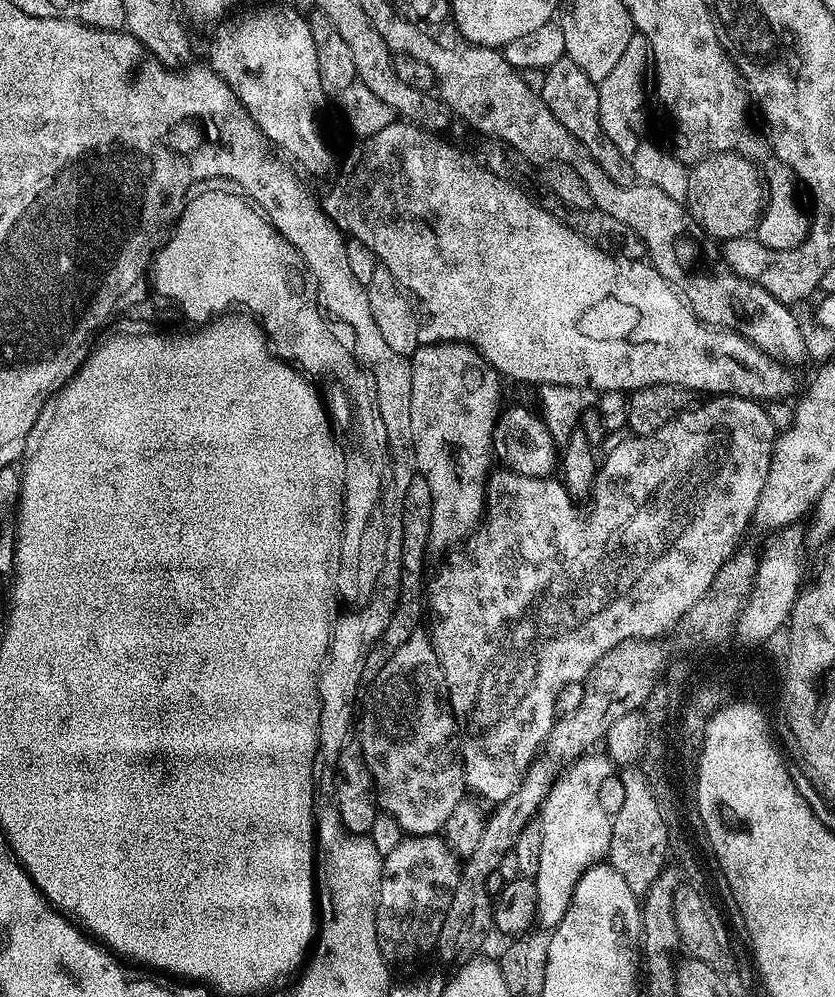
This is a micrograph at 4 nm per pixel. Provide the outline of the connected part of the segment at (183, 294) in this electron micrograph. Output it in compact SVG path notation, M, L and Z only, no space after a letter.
M208 190L192 200L191 198L185 203L184 208L181 209L180 215L177 217L175 226L169 235L169 238L163 243L163 246L157 251L155 255L152 271L152 281L158 286L158 295L161 299L168 299L177 304L178 307L184 311L185 316L198 322L197 324L204 324L220 315L230 308L236 306L244 307L245 311L250 314L258 315L266 318L266 326L272 334L276 334L276 340L300 340L300 350L302 350L302 356L300 360L304 362L304 366L314 372L317 370L319 373L324 369L324 364L328 366L330 362L333 362L334 350L336 350L336 344L332 340L326 340L326 328L324 326L318 326L323 320L318 320L318 317L323 314L317 298L316 283L314 282L313 275L310 274L309 268L305 264L305 260L302 258L299 250L293 246L290 241L285 238L264 214L254 207L245 197L238 197L230 192L224 190Z

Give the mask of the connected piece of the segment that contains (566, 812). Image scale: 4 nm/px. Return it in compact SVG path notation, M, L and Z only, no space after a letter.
M585 754L579 760L571 761L570 767L552 787L538 813L542 822L542 858L538 858L538 874L534 878L536 924L548 928L544 930L555 930L560 925L582 874L586 874L586 870L601 863L608 855L612 816L600 801L600 791L608 775L614 771L614 765L607 755L592 755Z

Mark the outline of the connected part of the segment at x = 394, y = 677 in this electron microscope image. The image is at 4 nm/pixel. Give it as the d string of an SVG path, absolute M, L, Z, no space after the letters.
M418 630L382 666L384 684L380 684L380 704L376 704L376 716L368 720L368 732L358 738L366 766L376 787L376 799L383 815L386 815L409 836L434 836L443 829L446 818L465 799L465 773L461 761L447 756L450 738L455 735L457 722L448 703L448 689L444 686L444 675L430 643L427 631Z

